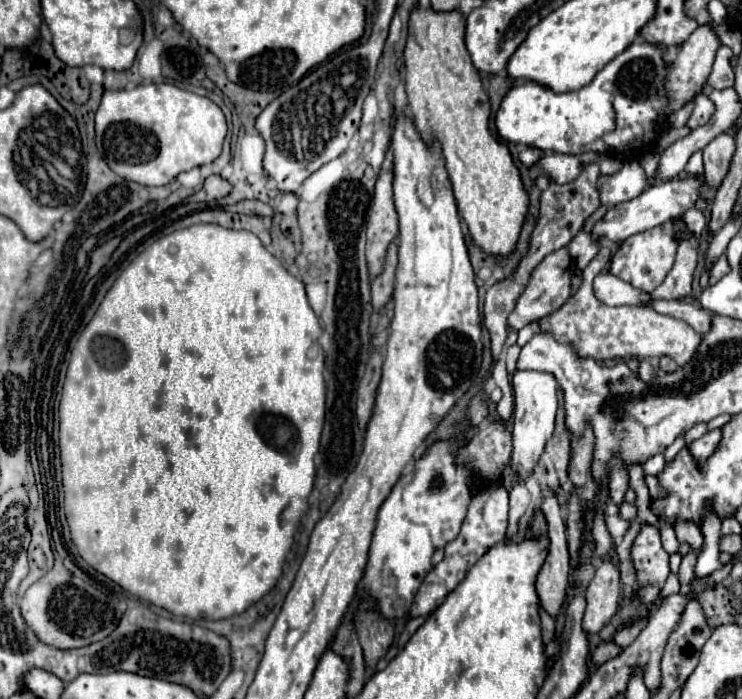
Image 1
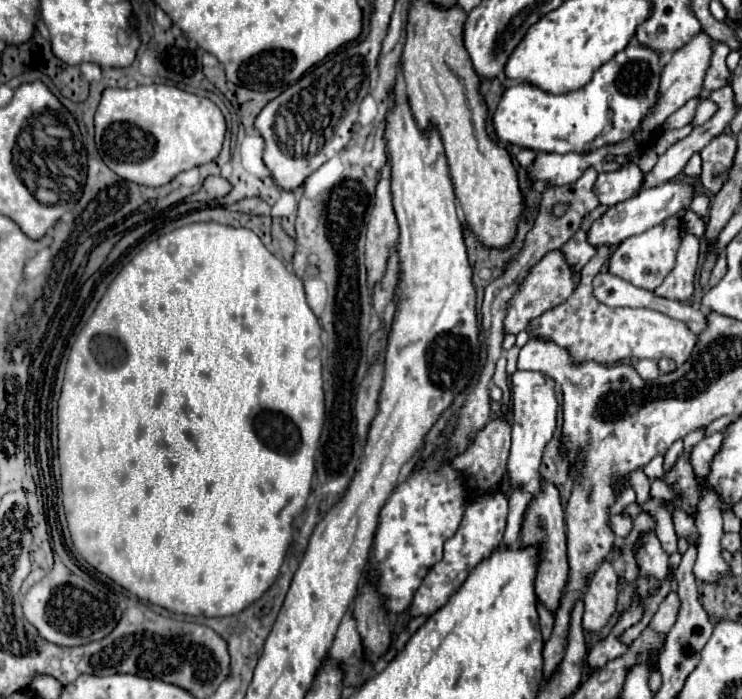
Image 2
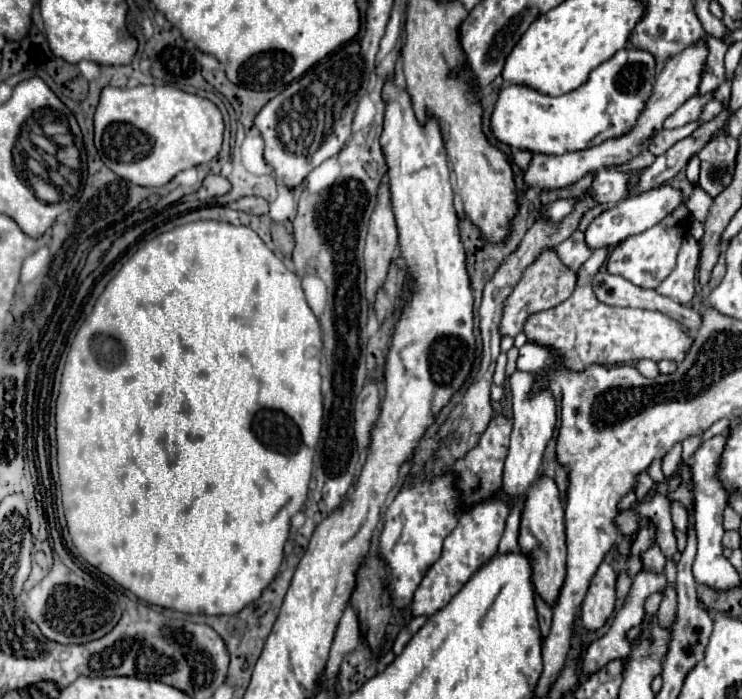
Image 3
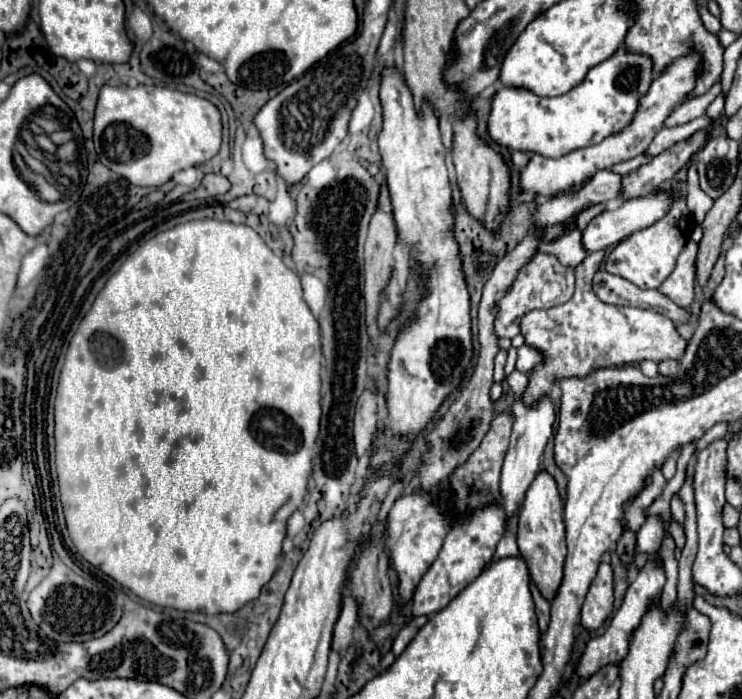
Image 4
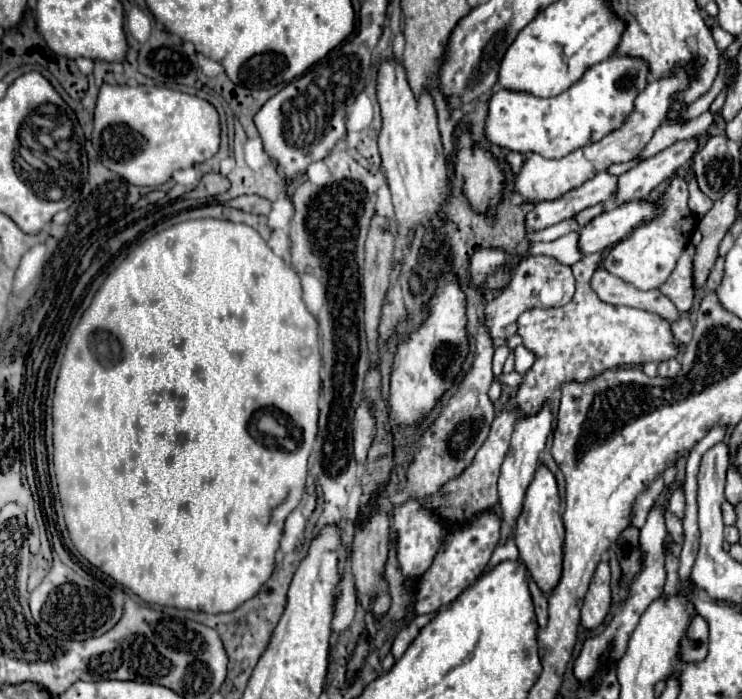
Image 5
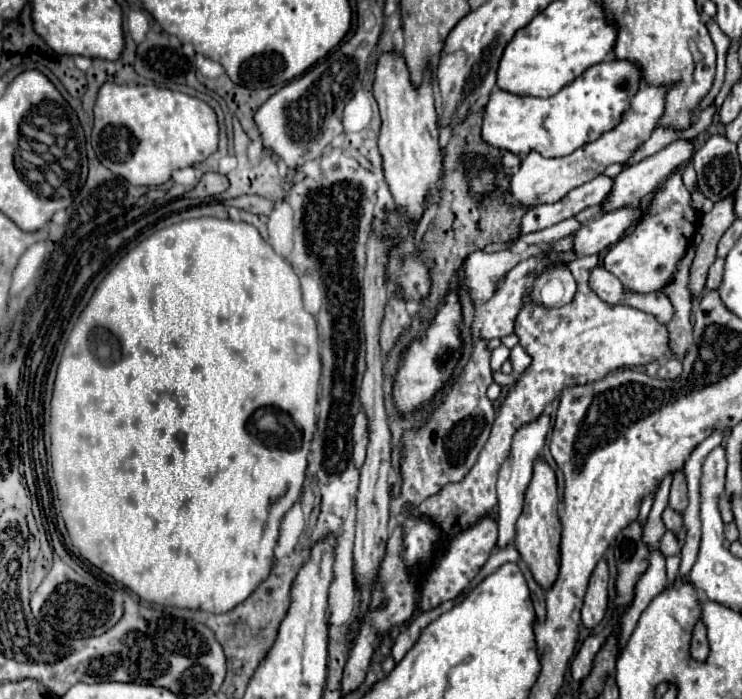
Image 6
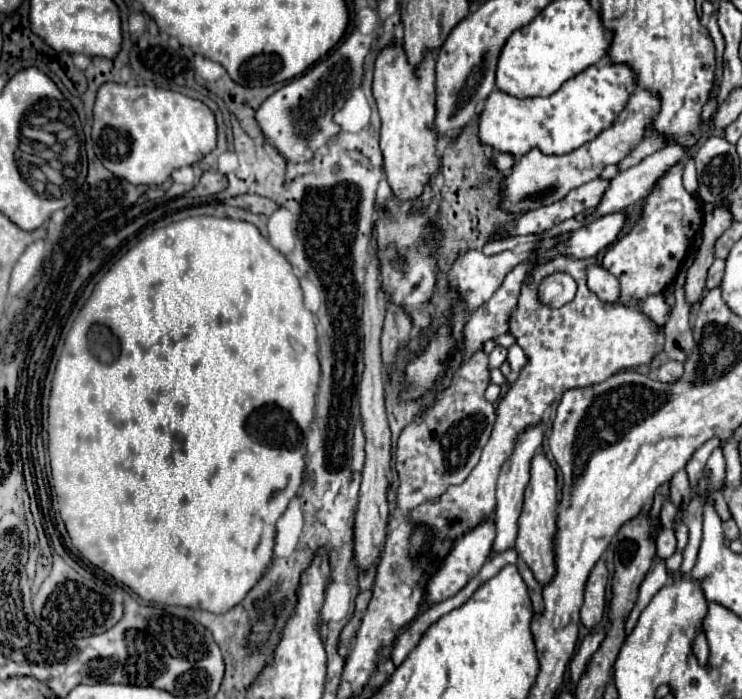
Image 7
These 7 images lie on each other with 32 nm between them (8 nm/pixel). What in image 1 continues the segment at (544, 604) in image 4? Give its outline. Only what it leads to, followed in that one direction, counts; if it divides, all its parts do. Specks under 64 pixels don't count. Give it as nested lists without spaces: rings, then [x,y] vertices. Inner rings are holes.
[[[540,608],[540,620],[542,620],[542,638],[544,638],[544,644],[548,644],[554,638],[556,620],[544,608]]]

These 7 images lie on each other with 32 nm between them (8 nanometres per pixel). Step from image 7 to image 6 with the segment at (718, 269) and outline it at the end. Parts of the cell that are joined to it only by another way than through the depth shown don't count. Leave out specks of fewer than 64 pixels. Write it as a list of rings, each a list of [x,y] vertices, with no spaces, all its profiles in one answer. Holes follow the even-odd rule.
[[[716,258],[716,262],[710,266],[706,288],[708,288],[708,290],[718,288],[718,286],[720,286],[720,282],[722,282],[722,274],[724,274],[724,260],[722,260],[722,258]]]

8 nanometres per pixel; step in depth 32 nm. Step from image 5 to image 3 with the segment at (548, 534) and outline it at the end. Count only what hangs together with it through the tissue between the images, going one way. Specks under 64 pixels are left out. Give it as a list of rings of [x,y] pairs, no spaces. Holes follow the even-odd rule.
[[[540,476],[536,484],[526,492],[522,518],[520,518],[520,534],[518,534],[520,552],[530,558],[532,566],[532,582],[538,594],[554,604],[566,576],[566,536],[564,536],[564,508],[558,496],[558,488],[552,478]]]

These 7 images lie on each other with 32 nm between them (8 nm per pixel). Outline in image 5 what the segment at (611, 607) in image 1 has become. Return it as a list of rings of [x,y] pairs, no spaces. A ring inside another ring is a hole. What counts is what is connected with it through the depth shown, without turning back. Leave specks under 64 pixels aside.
[[[600,562],[584,598],[582,626],[596,628],[606,618],[608,610],[610,610],[610,568],[608,562]]]

